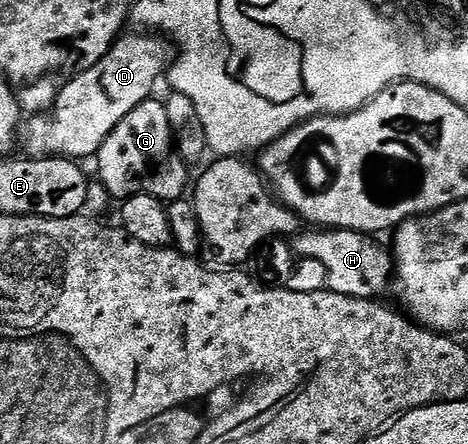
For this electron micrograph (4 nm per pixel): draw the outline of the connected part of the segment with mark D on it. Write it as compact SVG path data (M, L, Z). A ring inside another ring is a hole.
M136 32L116 39L114 45L90 68L79 71L68 83L59 87L51 110L36 112L23 123L18 131L18 146L29 158L95 159L106 136L138 104L153 97L156 81L166 74L164 46L159 37L148 32ZM157 38L157 39L156 39ZM77 77L77 78L76 78Z

